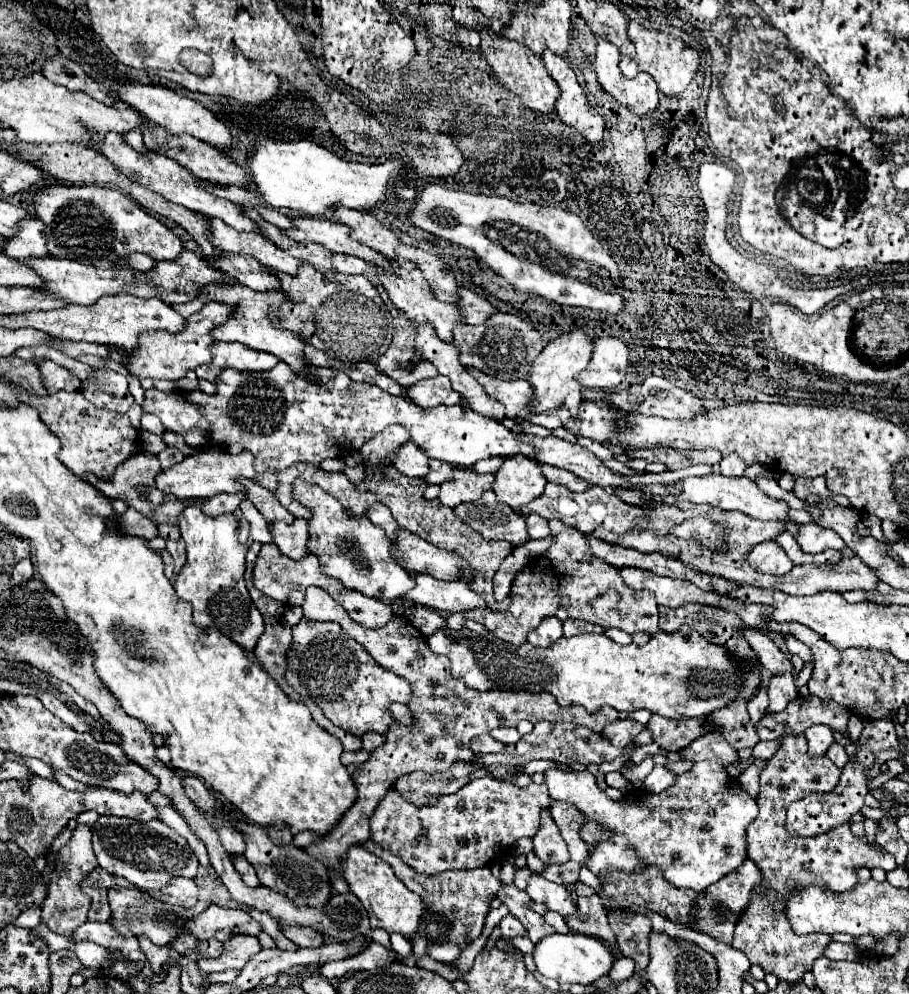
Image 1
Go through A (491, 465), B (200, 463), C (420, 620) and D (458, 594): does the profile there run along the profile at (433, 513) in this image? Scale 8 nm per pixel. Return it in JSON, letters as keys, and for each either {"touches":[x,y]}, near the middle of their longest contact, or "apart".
{"A":"apart","B":{"touches":[276,480]},"C":"apart","D":{"touches":[475,591]}}

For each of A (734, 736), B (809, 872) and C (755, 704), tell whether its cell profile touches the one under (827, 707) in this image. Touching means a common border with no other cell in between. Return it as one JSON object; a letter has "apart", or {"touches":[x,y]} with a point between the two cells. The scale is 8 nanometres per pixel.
{"A":{"touches":[757,733]},"B":{"touches":[793,734]},"C":{"touches":[761,719]}}

